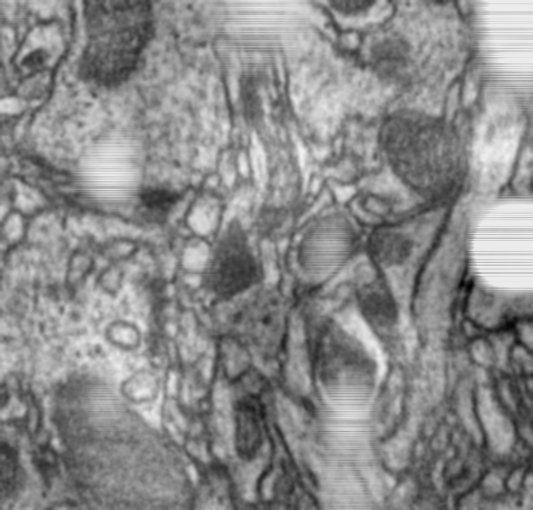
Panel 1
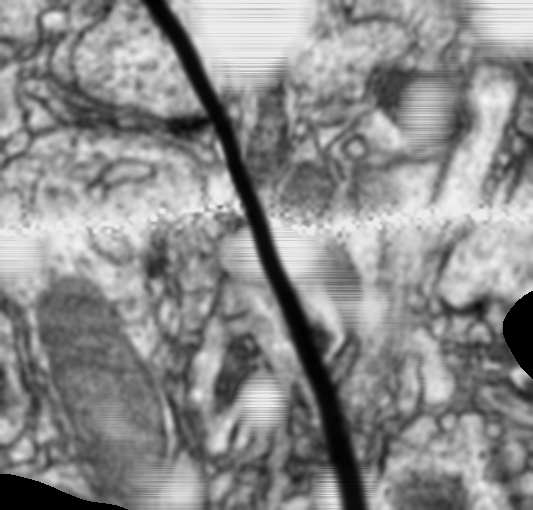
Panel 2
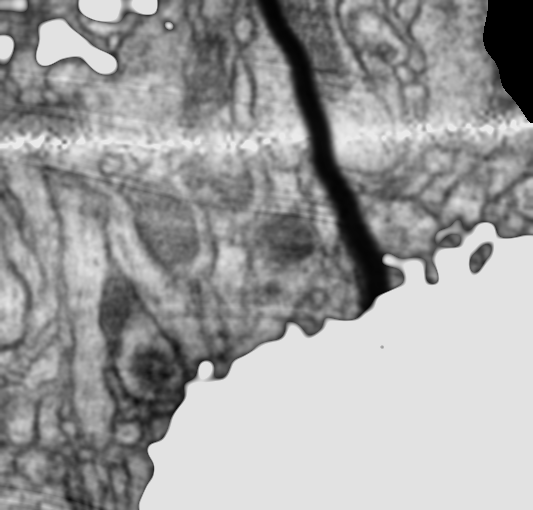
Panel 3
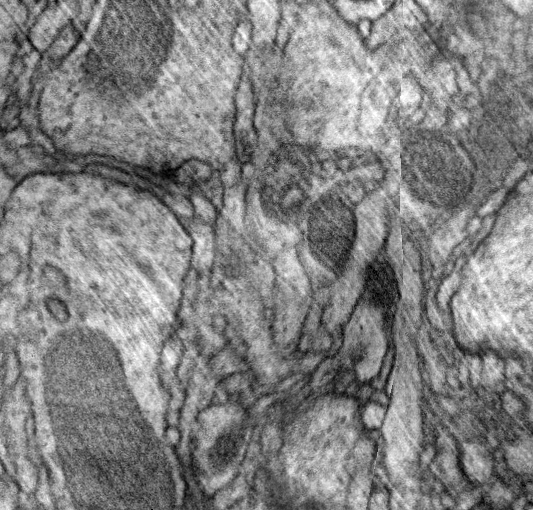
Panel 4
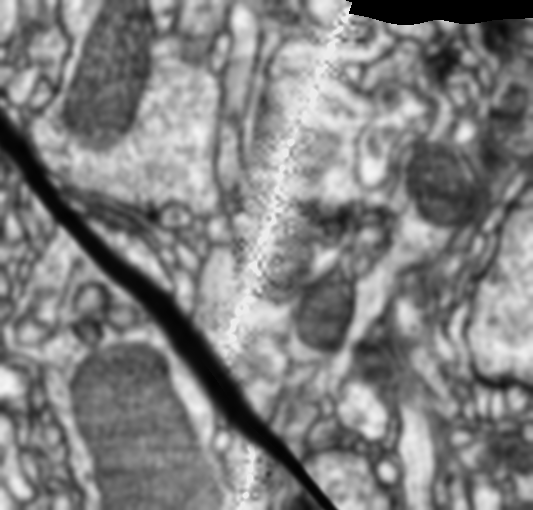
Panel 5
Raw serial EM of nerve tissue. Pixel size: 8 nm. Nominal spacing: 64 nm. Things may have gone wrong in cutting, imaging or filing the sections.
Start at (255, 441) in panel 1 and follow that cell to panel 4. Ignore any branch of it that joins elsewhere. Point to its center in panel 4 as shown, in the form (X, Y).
(223, 431)

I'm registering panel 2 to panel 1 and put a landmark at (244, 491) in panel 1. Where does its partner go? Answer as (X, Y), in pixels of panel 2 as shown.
(216, 442)

